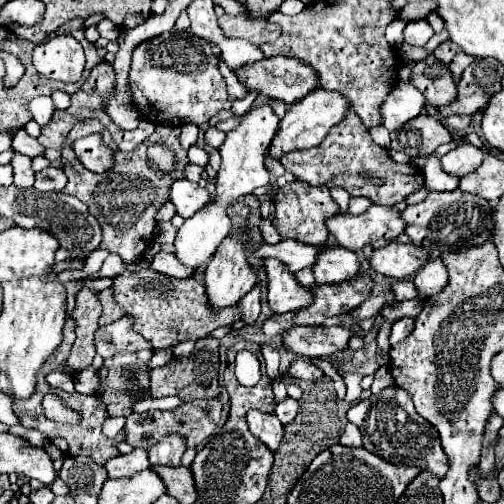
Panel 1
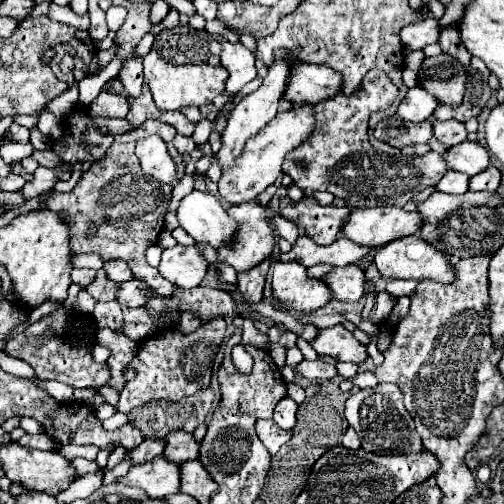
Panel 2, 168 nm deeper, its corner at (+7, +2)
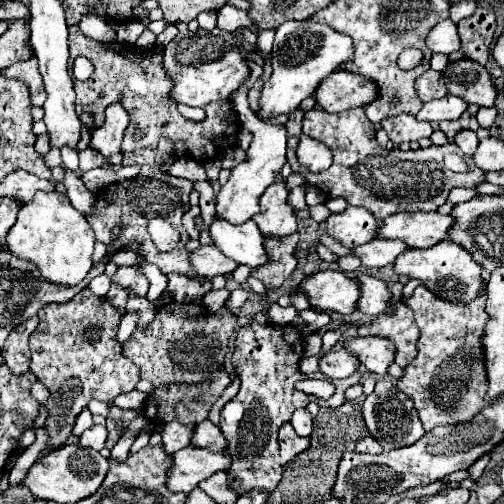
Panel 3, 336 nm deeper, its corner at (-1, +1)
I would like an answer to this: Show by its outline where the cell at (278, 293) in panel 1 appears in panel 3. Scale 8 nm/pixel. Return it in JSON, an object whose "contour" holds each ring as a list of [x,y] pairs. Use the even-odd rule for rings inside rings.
{"contour":[[[334,270],[304,276],[298,290],[306,294],[312,308],[322,312],[352,314],[356,308],[356,298],[360,298],[356,280]]]}

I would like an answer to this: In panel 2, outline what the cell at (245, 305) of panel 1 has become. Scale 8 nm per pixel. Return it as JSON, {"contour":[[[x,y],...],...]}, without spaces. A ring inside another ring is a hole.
{"contour":[[[272,257],[264,259],[262,263],[258,263],[256,267],[248,269],[248,271],[238,273],[240,291],[248,303],[260,303],[262,301],[262,289],[264,289],[264,281],[266,281],[266,273],[268,273],[270,263],[272,263]]]}

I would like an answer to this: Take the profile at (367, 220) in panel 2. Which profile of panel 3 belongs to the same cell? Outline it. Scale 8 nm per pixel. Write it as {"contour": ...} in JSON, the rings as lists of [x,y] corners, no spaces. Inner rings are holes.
{"contour":[[[400,212],[378,226],[378,238],[402,240],[410,248],[426,248],[444,240],[452,226],[450,216],[438,212]]]}

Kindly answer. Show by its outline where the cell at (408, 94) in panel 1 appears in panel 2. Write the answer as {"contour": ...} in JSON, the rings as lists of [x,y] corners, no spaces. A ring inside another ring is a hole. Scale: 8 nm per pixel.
{"contour":[[[414,87],[408,91],[406,99],[400,103],[398,107],[398,115],[404,121],[412,121],[412,123],[420,123],[424,119],[430,119],[436,111],[436,107],[440,105],[440,101],[436,101],[436,97],[432,97],[428,91],[424,91],[422,87]]]}

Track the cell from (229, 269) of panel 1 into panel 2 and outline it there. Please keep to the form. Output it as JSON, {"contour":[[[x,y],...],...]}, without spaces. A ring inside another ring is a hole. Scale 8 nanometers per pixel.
{"contour":[[[258,199],[232,205],[228,215],[240,221],[240,225],[236,241],[228,247],[222,247],[218,255],[222,261],[230,263],[238,273],[242,273],[256,267],[272,253],[276,247],[276,237],[268,219],[268,211],[260,205]]]}

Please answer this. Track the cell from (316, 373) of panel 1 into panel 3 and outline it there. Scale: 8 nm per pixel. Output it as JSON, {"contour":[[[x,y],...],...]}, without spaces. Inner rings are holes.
{"contour":[[[342,348],[320,358],[320,372],[328,378],[348,378],[352,372],[356,372],[356,368],[358,360],[354,358],[354,354],[348,354]]]}

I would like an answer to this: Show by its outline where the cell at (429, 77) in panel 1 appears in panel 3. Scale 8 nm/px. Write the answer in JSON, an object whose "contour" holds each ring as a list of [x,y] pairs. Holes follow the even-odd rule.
{"contour":[[[468,58],[450,62],[442,72],[448,94],[460,96],[466,104],[476,106],[492,106],[496,98],[496,88],[492,84],[490,74],[478,62]]]}

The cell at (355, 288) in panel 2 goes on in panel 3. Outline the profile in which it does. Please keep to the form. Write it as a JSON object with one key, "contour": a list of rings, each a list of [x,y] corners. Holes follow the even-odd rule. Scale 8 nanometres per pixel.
{"contour":[[[360,272],[356,282],[360,286],[360,298],[356,302],[356,308],[360,312],[364,312],[368,316],[378,316],[382,312],[388,312],[390,290],[388,290],[384,280]]]}

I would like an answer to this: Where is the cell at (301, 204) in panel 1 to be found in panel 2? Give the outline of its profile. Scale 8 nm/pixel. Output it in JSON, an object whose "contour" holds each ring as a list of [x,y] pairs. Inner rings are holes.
{"contour":[[[284,197],[280,199],[280,211],[286,219],[304,229],[304,233],[318,245],[332,245],[338,239],[344,221],[352,213],[350,207],[322,207],[318,201],[312,201],[312,197],[304,197],[300,203]]]}

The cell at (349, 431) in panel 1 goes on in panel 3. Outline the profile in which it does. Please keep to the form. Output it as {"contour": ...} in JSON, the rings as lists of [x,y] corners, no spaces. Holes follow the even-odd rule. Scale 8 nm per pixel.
{"contour":[[[366,436],[362,440],[356,442],[356,452],[368,452],[368,454],[380,454],[382,452],[382,446],[372,438],[372,436]]]}

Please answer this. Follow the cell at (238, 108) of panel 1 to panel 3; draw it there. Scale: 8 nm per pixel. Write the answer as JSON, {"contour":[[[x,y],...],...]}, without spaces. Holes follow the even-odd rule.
{"contour":[[[259,30],[256,49],[253,52],[258,56],[264,58],[272,52],[275,31],[274,30]]]}

